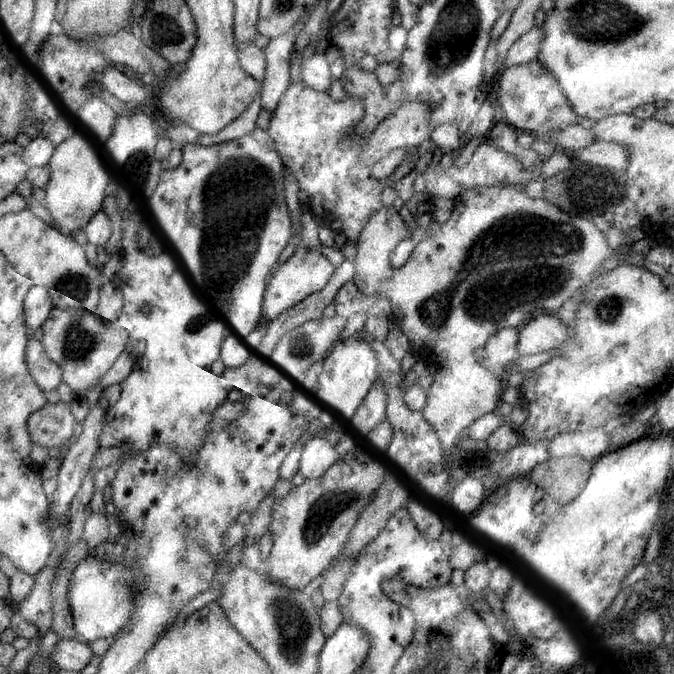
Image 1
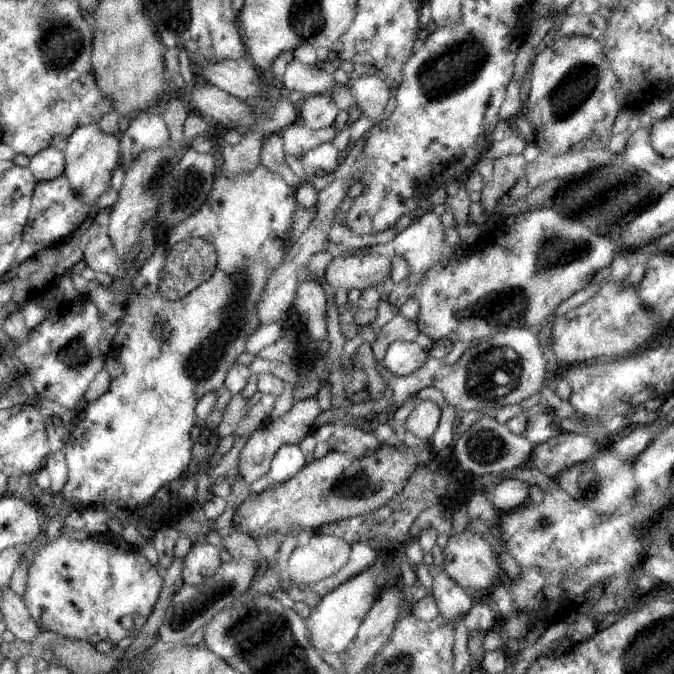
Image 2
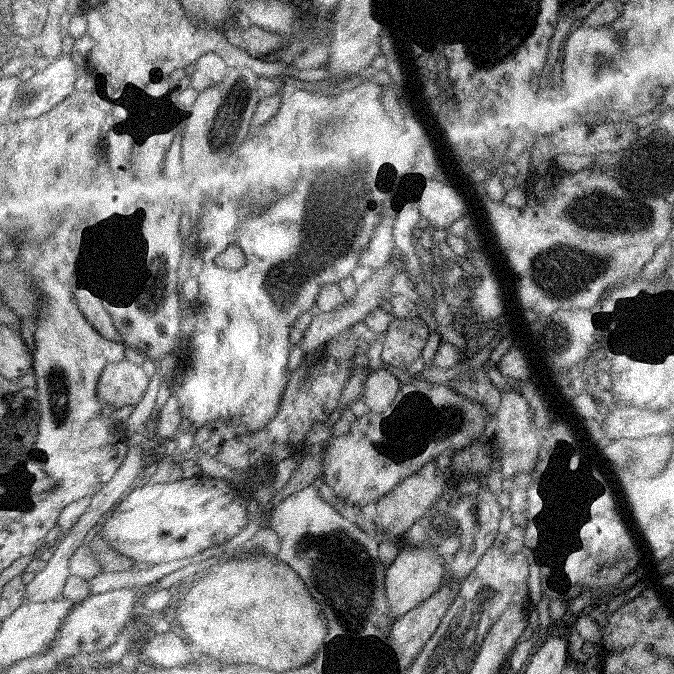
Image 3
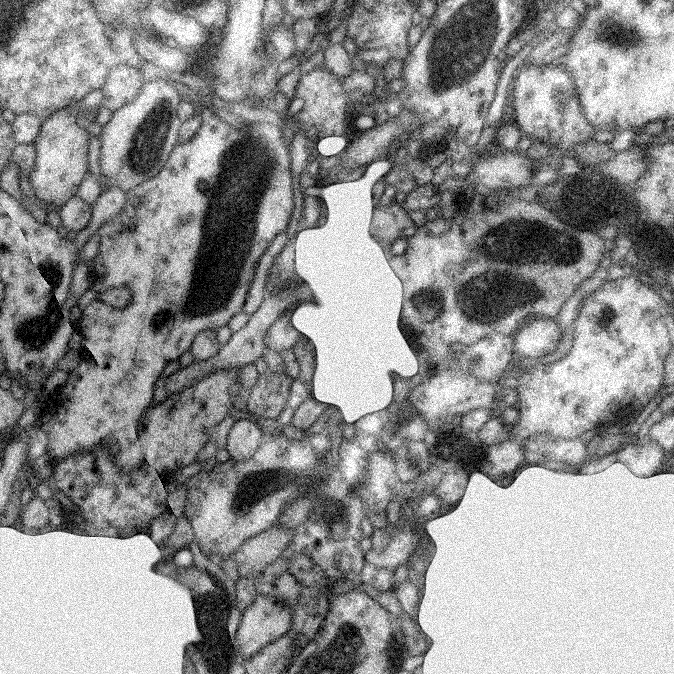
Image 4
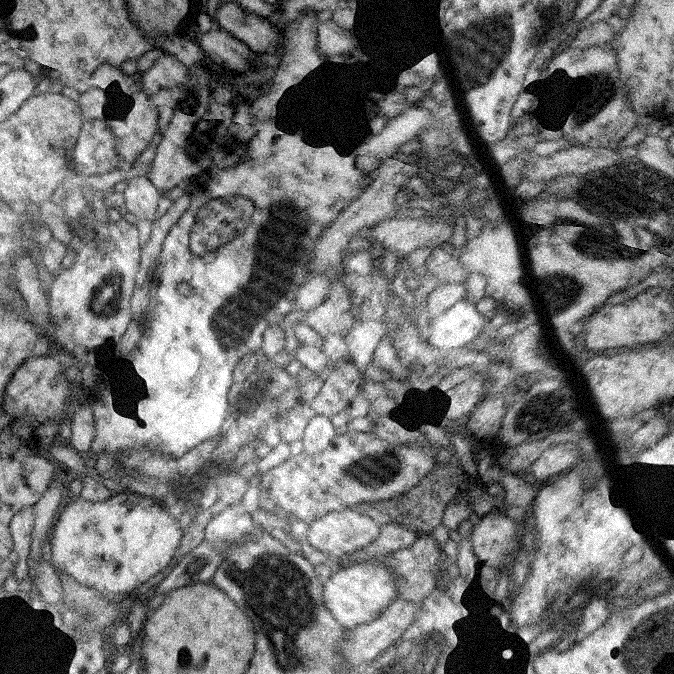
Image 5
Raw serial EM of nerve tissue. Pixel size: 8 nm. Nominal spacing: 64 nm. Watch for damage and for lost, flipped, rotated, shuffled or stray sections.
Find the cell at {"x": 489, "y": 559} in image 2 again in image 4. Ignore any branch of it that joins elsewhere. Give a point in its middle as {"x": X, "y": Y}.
{"x": 405, "y": 544}

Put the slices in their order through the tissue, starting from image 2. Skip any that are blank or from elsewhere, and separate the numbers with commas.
2, 5, 3, 4, 1

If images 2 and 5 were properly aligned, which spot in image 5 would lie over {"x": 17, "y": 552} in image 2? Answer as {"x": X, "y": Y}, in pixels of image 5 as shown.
{"x": 37, "y": 507}

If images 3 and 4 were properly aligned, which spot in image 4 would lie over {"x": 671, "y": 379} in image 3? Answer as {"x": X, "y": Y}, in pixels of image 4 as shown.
{"x": 579, "y": 407}

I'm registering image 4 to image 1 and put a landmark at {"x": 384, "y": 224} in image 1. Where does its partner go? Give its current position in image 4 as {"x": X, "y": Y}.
{"x": 387, "y": 215}

